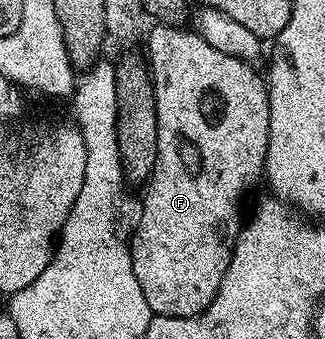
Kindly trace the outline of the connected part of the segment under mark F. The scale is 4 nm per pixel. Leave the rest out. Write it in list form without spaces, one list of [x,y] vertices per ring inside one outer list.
[[[161,23],[153,26],[155,29],[146,37],[146,57],[150,78],[154,86],[154,106],[158,120],[158,154],[154,169],[150,172],[150,179],[145,186],[146,198],[142,201],[142,214],[138,217],[138,226],[134,229],[134,237],[129,238],[130,258],[132,271],[136,271],[136,283],[140,283],[140,291],[144,291],[144,299],[148,299],[151,314],[163,317],[195,317],[203,313],[218,294],[220,283],[228,271],[230,256],[234,250],[234,242],[240,232],[238,212],[242,209],[242,196],[249,185],[254,185],[263,176],[266,167],[266,152],[270,138],[270,95],[265,80],[258,78],[258,73],[253,64],[244,62],[240,58],[226,55],[216,51],[212,43],[204,43],[200,34],[186,27],[175,27]]]

